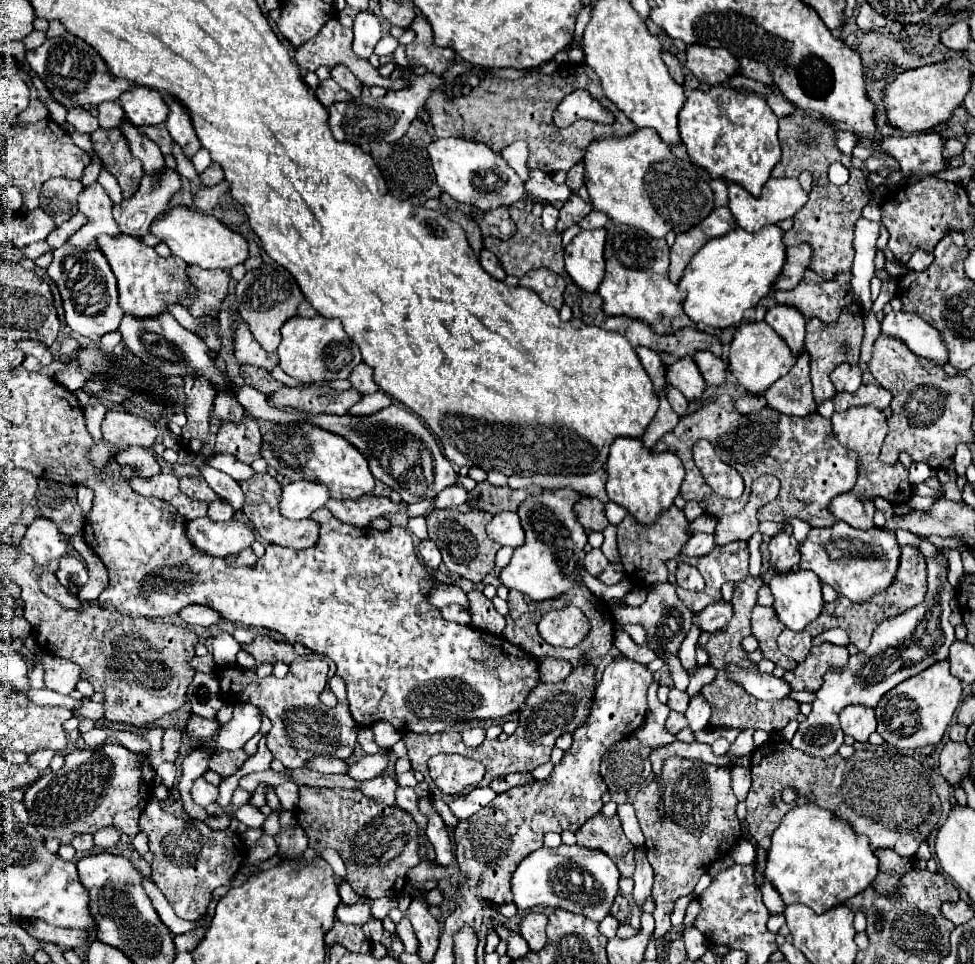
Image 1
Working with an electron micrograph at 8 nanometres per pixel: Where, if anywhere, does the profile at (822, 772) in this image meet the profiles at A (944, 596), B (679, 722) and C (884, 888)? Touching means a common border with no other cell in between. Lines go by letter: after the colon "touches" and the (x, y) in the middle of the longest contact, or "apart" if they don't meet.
A: touches (810, 755)
B: apart
C: touches (895, 851)

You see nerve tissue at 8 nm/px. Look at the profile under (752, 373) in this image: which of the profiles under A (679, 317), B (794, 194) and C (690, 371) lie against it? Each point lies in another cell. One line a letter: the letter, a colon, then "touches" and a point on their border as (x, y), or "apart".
A: apart
B: apart
C: apart

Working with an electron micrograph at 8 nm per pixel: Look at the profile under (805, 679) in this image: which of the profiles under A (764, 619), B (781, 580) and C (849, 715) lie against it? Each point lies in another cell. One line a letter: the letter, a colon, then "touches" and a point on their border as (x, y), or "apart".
A: touches (795, 667)
B: apart
C: apart

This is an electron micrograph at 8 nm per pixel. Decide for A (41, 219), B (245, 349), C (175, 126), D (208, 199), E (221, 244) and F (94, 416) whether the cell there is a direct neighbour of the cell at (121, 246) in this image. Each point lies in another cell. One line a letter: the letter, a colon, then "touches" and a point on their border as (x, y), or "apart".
A: apart
B: apart
C: apart
D: apart
E: touches (180, 258)
F: apart

